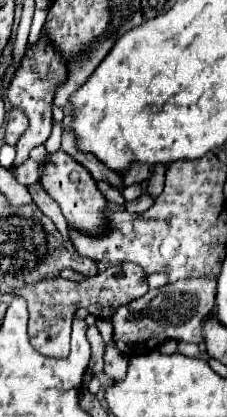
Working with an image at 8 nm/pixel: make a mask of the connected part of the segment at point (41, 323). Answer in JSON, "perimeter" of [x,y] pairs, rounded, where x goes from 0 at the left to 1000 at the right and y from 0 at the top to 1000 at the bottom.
{"perimeter":[[[520,631],[520,635],[476,635],[458,650],[441,650],[414,664],[379,664],[361,679],[300,674],[273,664],[194,669],[194,674],[167,674],[150,683],[115,683],[106,693],[79,693],[70,707],[106,712],[123,722],[132,823],[194,851],[291,856],[308,842],[300,803],[308,803],[308,779],[317,779],[335,741],[370,736],[405,755],[423,755],[441,765],[476,765],[502,755],[502,746],[520,736],[564,731],[573,722],[626,712],[643,698],[652,698],[643,659],[617,645],[617,635]]]}

